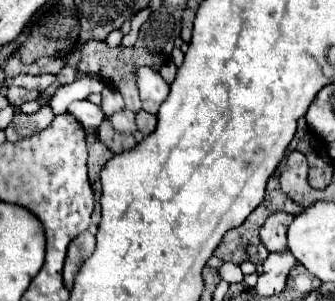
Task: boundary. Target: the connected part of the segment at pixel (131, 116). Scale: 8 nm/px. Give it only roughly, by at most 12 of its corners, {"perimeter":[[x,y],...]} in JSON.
{"perimeter":[[129,109],[115,113],[111,117],[115,129],[123,133],[133,133],[135,113]]}

